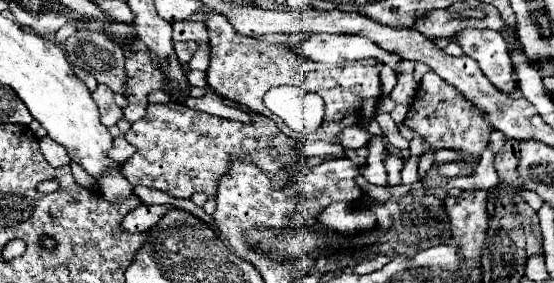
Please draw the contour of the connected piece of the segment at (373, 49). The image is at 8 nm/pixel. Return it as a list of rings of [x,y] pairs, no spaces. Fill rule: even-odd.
[[[314,33],[300,45],[286,43],[284,47],[300,53],[312,61],[324,65],[336,65],[346,59],[374,59],[390,65],[398,73],[398,55],[384,51],[376,43],[358,37],[358,35],[330,35],[330,33]]]

